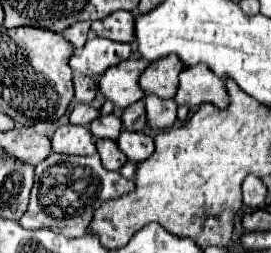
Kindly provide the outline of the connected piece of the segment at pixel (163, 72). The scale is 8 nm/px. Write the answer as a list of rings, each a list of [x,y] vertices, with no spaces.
[[[167,55],[165,59],[153,61],[141,73],[141,89],[145,95],[157,95],[169,99],[175,95],[177,89],[177,75],[185,65],[177,59],[177,55]]]

